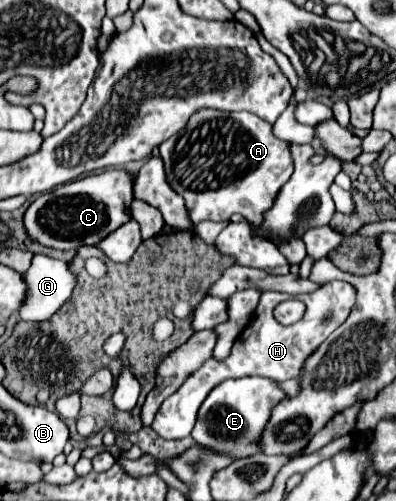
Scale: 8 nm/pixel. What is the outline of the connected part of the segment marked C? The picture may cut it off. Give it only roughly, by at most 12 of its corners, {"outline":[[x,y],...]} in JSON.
{"outline":[[104,171],[36,197],[34,243],[98,245],[130,219],[132,175]]}

